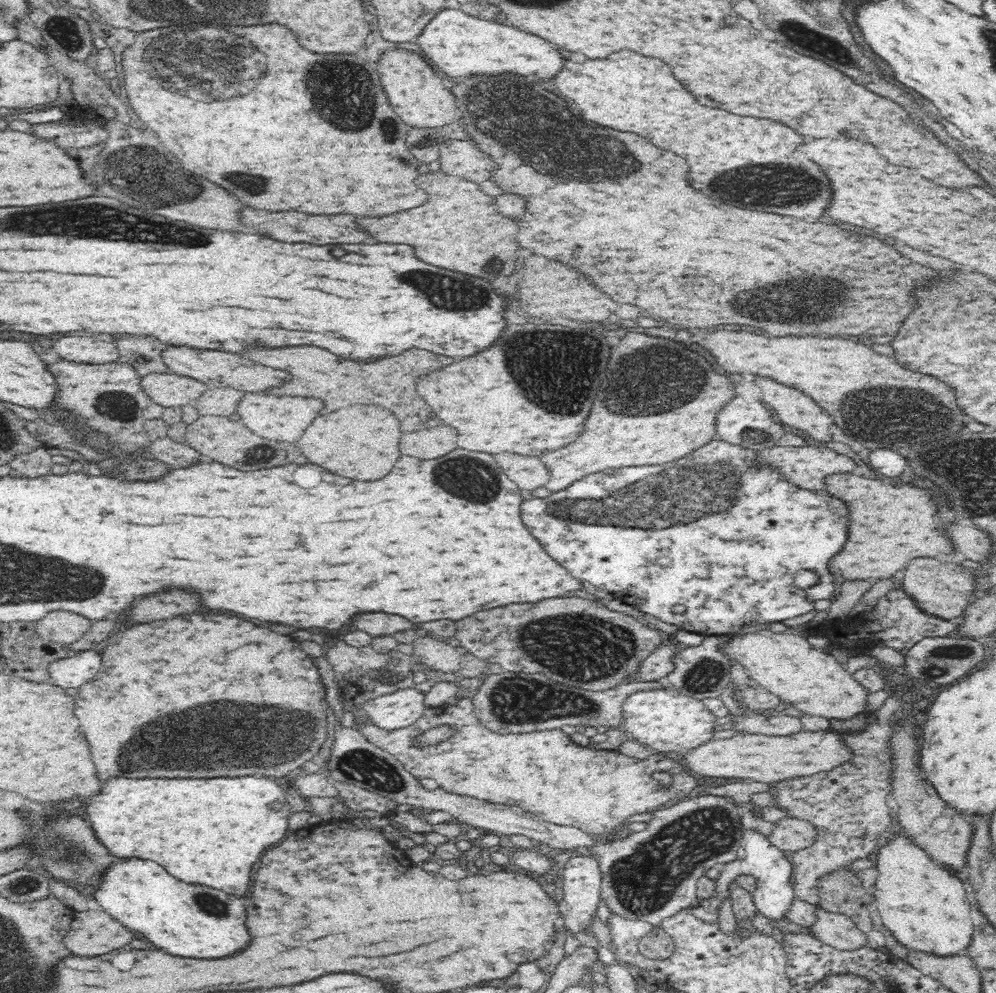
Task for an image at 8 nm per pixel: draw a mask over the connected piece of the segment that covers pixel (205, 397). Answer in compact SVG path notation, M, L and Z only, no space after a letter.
M206 388L204 394L196 400L196 410L202 417L228 416L236 412L236 406L242 398L240 390L232 388Z

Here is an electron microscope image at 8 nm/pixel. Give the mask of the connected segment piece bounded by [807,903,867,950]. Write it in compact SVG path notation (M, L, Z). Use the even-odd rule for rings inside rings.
M818 903L814 904L814 922L807 927L807 931L840 950L850 950L867 944L867 936L865 931L861 931L856 927L848 916L828 912Z

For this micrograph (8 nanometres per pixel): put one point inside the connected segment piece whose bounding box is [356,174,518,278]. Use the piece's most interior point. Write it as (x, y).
(459, 229)

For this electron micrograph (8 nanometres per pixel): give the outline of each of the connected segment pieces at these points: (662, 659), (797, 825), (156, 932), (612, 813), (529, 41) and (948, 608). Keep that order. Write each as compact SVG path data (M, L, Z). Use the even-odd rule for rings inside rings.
M667 639L652 654L649 654L642 662L636 664L636 670L624 676L624 683L634 684L636 682L648 683L658 681L660 677L667 676L672 672L672 654L679 645L671 639Z
M786 817L775 823L767 840L783 853L789 855L810 846L816 838L816 829L808 822Z
M122 858L104 866L86 891L110 916L130 930L142 932L158 948L192 958L220 958L246 946L244 906L238 898L200 884L186 884L170 876L158 862Z
M463 694L457 706L441 705L428 708L423 718L408 728L392 732L368 725L358 725L356 728L358 732L364 733L372 744L396 756L400 763L406 765L406 770L412 772L416 778L434 778L444 790L450 790L456 794L468 794L468 796L484 798L498 804L522 806L524 810L538 814L543 821L556 826L576 828L591 837L610 833L612 830L616 831L616 828L625 824L629 816L652 813L662 806L689 798L698 789L696 778L686 773L676 756L660 754L652 755L647 760L637 760L612 750L593 750L574 743L560 729L530 732L530 734L494 734L476 720L470 694ZM438 724L454 724L458 728L458 734L448 742L442 742L432 748L429 746L424 750L412 744L415 737ZM654 772L668 772L672 776L670 786L660 784L654 778Z
M440 10L420 32L416 38L416 44L426 56L424 60L446 72L448 76L468 76L468 74L478 74L478 72L514 72L514 74L534 74L538 78L552 78L560 66L562 60L556 48L534 36L528 34L520 28L514 26L504 26L498 22L490 20L480 20L470 14L464 14L460 10Z
M916 558L904 568L904 592L916 602L914 606L920 608L920 613L928 618L949 621L951 618L963 614L963 610L970 604L969 599L974 592L974 578L970 570L964 570L960 564L944 564L936 558Z

